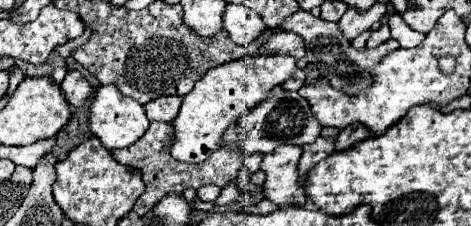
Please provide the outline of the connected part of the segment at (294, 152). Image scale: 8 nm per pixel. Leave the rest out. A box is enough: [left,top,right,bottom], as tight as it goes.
[260,145,306,207]

